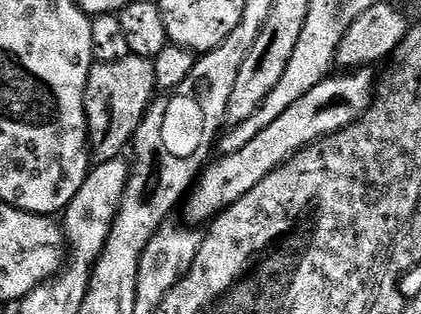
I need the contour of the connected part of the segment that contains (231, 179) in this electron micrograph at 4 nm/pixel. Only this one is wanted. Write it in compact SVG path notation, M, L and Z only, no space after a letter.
M353 69L348 73L337 73L341 75L334 74L319 85L315 85L315 89L311 89L311 93L299 97L299 101L295 101L295 105L291 105L291 109L283 112L283 117L278 117L273 124L267 125L267 129L263 129L263 133L258 133L251 141L251 145L239 149L239 153L218 158L218 163L216 161L210 162L201 172L195 186L184 200L183 212L185 211L186 217L190 219L186 220L193 225L201 225L197 223L208 224L216 219L221 212L226 211L235 201L239 201L239 197L251 193L251 189L255 189L255 185L259 185L259 181L263 181L263 177L270 175L277 167L283 166L293 155L299 154L304 147L318 143L319 140L325 139L328 135L339 133L350 127L355 121L359 121L363 117L363 113L367 113L367 109L373 103L375 94L375 75L373 79L373 73L369 69Z

